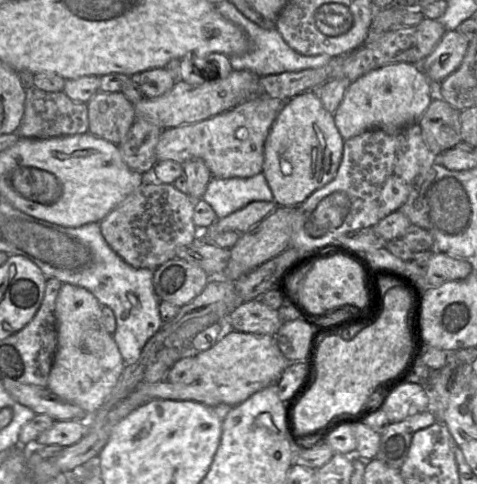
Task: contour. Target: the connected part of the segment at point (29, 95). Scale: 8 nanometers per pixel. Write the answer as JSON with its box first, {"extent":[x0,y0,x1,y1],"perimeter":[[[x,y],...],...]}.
{"extent":[17,87,88,139],"perimeter":[[[31,87],[25,90],[24,114],[17,130],[19,137],[48,139],[88,132],[86,103],[76,103],[61,92],[46,92]]]}

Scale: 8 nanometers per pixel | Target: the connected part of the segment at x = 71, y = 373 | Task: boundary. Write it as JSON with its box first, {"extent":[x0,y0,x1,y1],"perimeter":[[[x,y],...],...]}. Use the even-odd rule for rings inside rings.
{"extent":[46,283,125,418],"perimeter":[[[62,283],[56,298],[55,317],[57,347],[46,388],[81,407],[89,418],[102,407],[116,386],[125,363],[103,324],[102,305],[87,289]]]}

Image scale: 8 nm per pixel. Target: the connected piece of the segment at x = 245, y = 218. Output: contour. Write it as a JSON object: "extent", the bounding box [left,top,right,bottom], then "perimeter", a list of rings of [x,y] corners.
{"extent":[197,201,277,241],"perimeter":[[[254,201],[230,215],[217,219],[217,221],[206,229],[197,228],[197,240],[211,241],[213,238],[225,231],[237,231],[244,233],[261,222],[277,207],[274,201]]]}

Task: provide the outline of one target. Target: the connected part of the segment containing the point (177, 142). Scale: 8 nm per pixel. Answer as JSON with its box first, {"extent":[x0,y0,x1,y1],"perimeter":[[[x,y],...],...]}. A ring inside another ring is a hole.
{"extent":[156,99,289,178],"perimeter":[[[249,99],[206,120],[164,129],[156,146],[157,161],[172,160],[183,164],[189,159],[200,158],[215,178],[247,178],[261,173],[265,141],[286,101],[289,100]]]}

